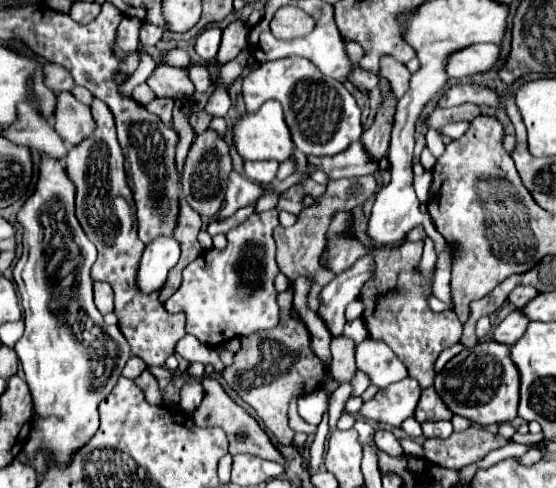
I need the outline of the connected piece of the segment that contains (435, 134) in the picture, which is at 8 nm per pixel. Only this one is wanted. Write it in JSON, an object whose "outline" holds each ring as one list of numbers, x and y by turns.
{"outline":[[429,129,429,131,427,131,427,147,431,149,431,153,433,153,435,157,439,157,439,155,443,153,445,143,443,143,443,133,441,133,441,129]]}

